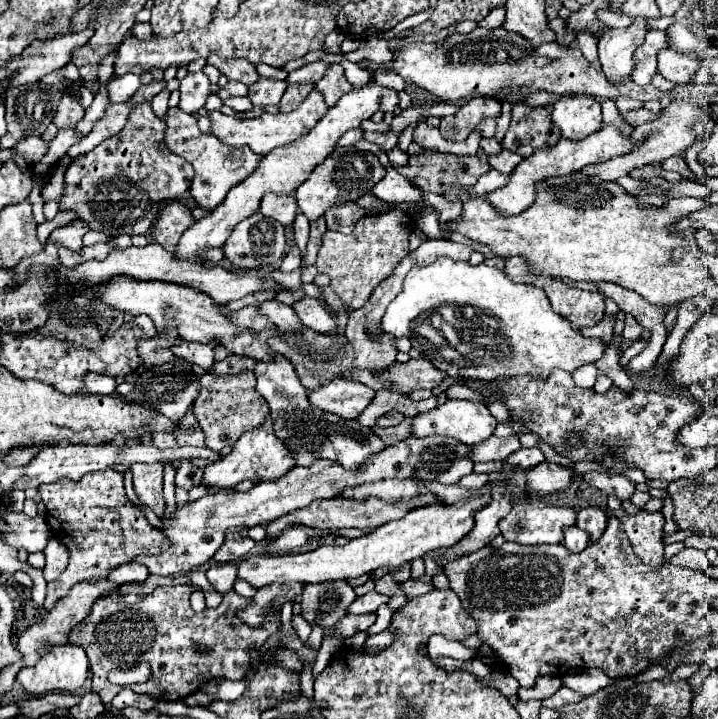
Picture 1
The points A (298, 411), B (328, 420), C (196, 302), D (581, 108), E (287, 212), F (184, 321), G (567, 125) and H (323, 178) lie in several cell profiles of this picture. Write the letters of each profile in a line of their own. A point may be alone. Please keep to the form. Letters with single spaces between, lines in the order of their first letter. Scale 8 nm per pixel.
A B
C F
D G
E
H

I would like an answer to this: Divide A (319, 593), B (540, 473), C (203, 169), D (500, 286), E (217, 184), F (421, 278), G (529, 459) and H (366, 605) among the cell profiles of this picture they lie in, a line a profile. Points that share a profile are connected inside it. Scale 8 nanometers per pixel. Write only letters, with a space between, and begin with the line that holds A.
A
B
C E
D F
G
H

